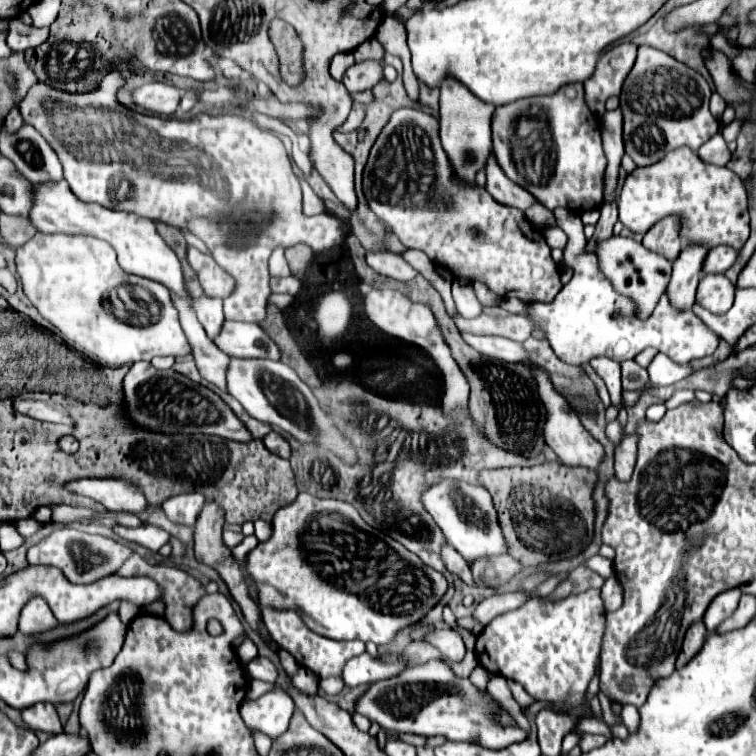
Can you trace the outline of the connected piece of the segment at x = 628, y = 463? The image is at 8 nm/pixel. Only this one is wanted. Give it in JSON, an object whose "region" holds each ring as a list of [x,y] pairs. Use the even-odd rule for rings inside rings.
{"region":[[[629,435],[615,449],[615,477],[619,481],[629,481],[637,457],[637,435]]]}

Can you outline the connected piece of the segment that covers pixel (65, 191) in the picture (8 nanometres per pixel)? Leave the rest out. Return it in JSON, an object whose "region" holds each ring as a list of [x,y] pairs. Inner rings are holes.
{"region":[[[65,181],[61,183],[43,183],[35,187],[35,205],[31,211],[31,221],[41,233],[69,233],[69,235],[89,235],[103,239],[113,245],[117,251],[119,265],[133,275],[141,275],[145,279],[153,279],[161,285],[165,285],[169,291],[173,291],[177,297],[185,297],[189,305],[193,307],[193,297],[187,291],[183,269],[169,245],[163,241],[163,237],[157,233],[157,225],[151,219],[137,217],[133,213],[123,211],[111,211],[97,203],[83,203],[79,201],[69,185]]]}

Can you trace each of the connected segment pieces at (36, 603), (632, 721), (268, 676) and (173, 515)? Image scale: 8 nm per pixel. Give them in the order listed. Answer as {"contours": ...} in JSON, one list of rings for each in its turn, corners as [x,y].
{"contours":[[[[33,597],[31,601],[27,601],[27,605],[23,607],[21,617],[19,617],[21,633],[25,633],[25,635],[41,633],[55,625],[57,625],[57,619],[53,617],[53,613],[43,597]]],[[[624,705],[621,711],[621,719],[630,733],[638,730],[640,715],[638,709],[633,705]]],[[[257,657],[247,665],[247,673],[251,679],[267,681],[267,683],[277,683],[279,679],[279,669],[267,659],[267,657]]],[[[193,491],[193,493],[173,495],[173,497],[165,499],[161,507],[171,521],[193,527],[195,521],[197,521],[197,513],[201,511],[203,503],[205,503],[205,495]]]]}

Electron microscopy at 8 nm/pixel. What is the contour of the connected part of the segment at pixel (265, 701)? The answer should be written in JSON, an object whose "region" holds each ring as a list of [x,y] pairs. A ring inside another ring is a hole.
{"region":[[[275,687],[255,701],[243,701],[241,717],[251,733],[259,731],[271,739],[277,739],[289,727],[293,709],[295,705],[291,695],[285,689]]]}

